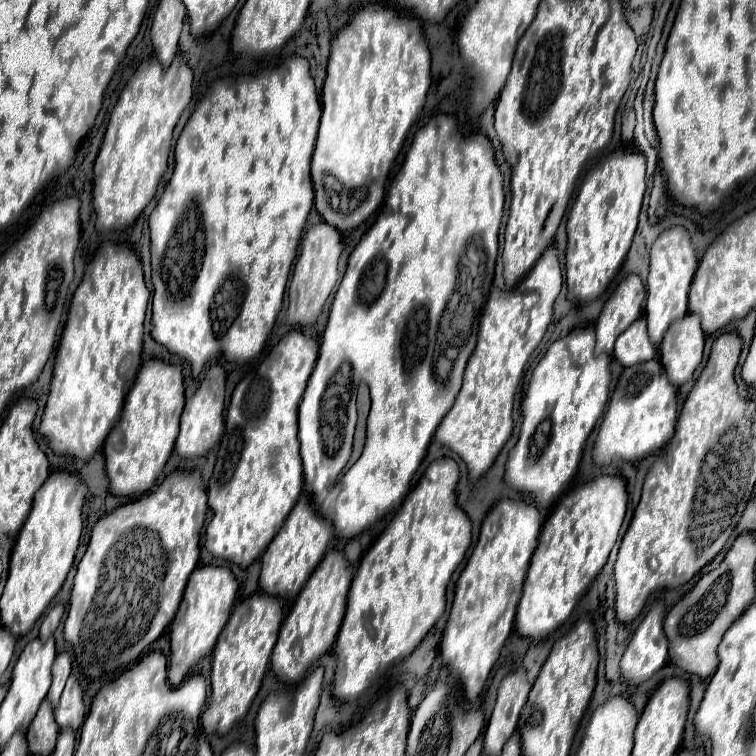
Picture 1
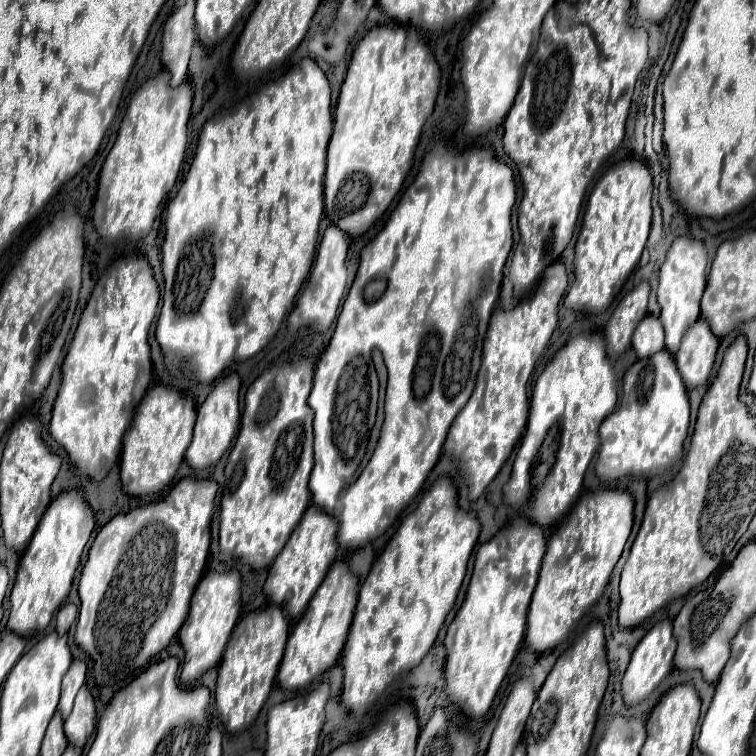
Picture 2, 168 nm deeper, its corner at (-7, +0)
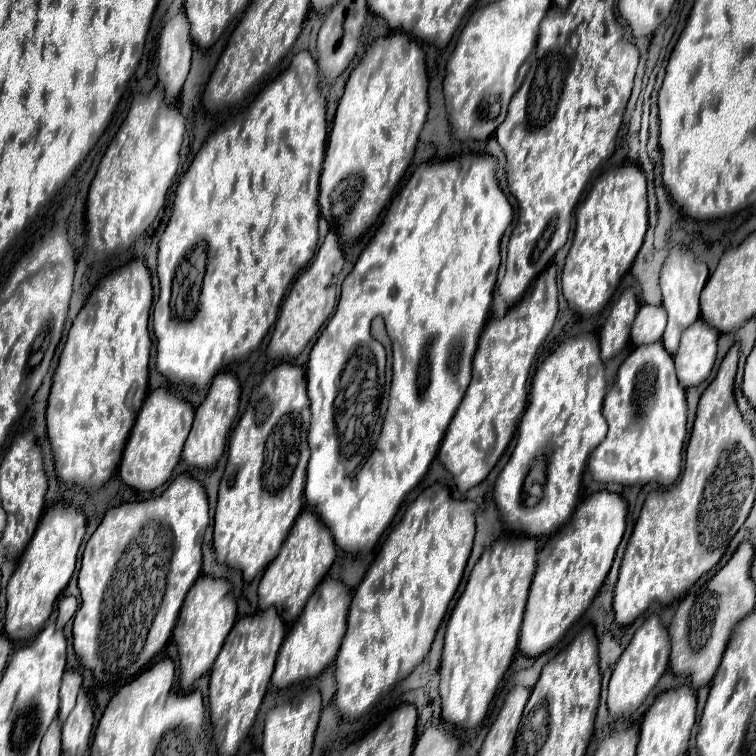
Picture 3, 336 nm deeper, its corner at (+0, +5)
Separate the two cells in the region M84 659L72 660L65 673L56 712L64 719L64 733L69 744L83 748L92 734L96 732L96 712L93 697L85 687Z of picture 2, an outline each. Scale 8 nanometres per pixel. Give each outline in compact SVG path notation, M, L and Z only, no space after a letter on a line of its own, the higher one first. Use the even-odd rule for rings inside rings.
M84 659L72 660L72 665L63 677L56 712L61 714L64 720L71 713L77 692L79 692L79 689L85 684L86 671L87 667Z
M84 684L77 692L70 715L64 720L64 733L69 744L83 748L96 732L95 710L91 692Z

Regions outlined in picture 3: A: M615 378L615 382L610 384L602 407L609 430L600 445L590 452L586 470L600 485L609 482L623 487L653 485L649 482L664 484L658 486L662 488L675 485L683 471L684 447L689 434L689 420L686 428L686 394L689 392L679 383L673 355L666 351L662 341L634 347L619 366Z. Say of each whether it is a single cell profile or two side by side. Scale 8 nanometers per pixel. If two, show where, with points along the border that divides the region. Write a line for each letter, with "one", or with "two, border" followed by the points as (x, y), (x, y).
A: one

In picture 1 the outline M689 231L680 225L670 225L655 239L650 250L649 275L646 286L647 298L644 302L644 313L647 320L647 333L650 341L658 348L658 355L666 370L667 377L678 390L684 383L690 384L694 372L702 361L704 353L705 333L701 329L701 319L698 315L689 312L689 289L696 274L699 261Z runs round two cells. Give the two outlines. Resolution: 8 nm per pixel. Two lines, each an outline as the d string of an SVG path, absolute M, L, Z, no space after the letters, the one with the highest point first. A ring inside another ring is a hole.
M670 225L655 239L650 250L647 298L644 313L647 333L657 348L661 347L666 330L674 321L682 320L689 313L689 289L699 261L689 231L680 225Z
M691 312L682 320L674 321L666 330L658 355L669 381L678 390L684 383L690 384L694 377L703 358L704 340L701 319Z

